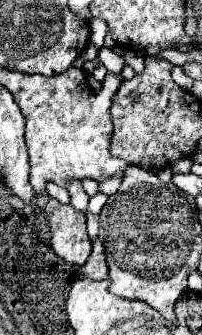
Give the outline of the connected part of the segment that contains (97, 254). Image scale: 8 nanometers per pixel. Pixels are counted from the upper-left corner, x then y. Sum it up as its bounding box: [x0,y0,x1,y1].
[78,237,108,281]

